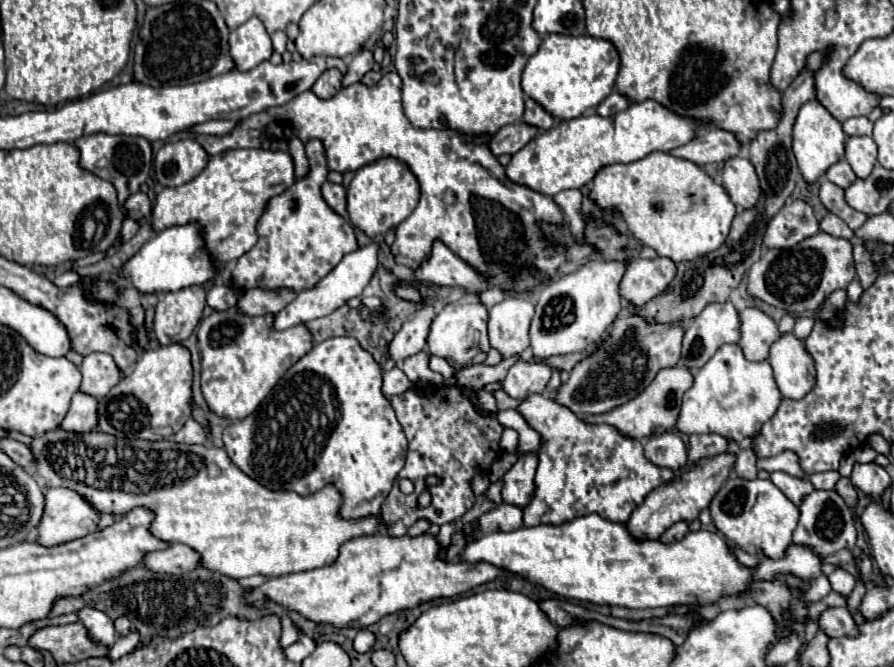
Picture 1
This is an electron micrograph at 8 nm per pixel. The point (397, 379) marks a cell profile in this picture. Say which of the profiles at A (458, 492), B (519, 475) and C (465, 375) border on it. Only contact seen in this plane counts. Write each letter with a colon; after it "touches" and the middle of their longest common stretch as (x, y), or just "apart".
A: touches (401, 393)
B: apart
C: apart

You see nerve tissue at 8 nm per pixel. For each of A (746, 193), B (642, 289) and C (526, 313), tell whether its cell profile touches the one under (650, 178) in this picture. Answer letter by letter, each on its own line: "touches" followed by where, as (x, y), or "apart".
A: touches (730, 197)
B: touches (669, 258)
C: apart

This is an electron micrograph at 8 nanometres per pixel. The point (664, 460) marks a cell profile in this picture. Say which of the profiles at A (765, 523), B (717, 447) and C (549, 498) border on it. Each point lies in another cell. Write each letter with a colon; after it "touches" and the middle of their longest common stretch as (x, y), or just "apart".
A: apart
B: touches (687, 453)
C: touches (653, 462)

